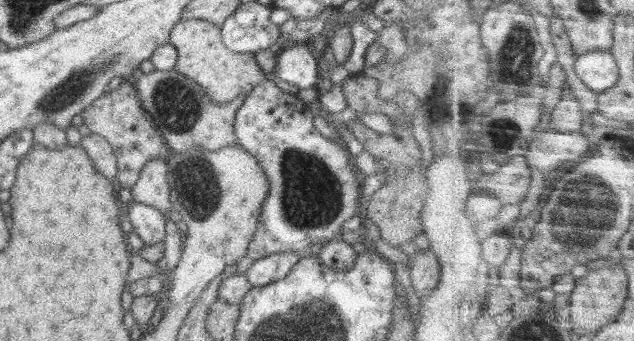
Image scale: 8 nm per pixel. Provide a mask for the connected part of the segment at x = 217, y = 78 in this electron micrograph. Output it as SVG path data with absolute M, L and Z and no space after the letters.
M186 19L178 22L169 36L169 43L177 50L177 63L174 69L193 80L217 104L224 106L240 95L248 94L257 84L266 80L265 72L252 53L231 51L223 42L221 29L200 19Z

